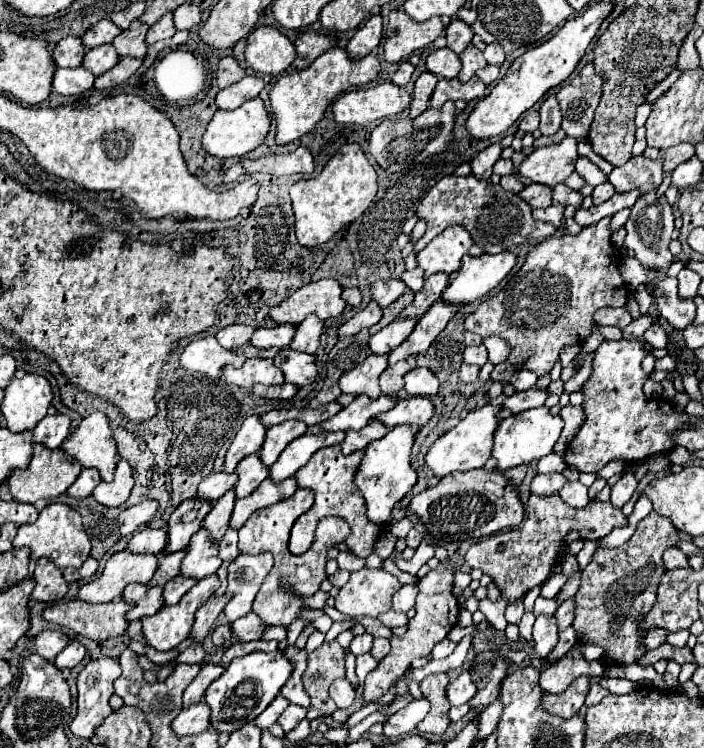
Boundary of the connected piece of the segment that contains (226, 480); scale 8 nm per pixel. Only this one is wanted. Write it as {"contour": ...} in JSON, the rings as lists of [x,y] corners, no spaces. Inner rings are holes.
{"contour":[[[213,472],[199,484],[199,498],[217,502],[227,490],[231,490],[237,482],[237,474],[227,474],[227,472]]]}

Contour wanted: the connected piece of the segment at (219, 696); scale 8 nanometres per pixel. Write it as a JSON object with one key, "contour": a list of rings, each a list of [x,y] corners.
{"contour":[[[257,650],[247,656],[235,658],[225,670],[225,674],[217,678],[205,694],[205,702],[211,706],[211,726],[215,726],[219,732],[235,732],[245,724],[253,722],[275,700],[279,688],[283,688],[291,672],[293,664],[289,662],[289,658],[283,656],[281,650],[275,652]]]}

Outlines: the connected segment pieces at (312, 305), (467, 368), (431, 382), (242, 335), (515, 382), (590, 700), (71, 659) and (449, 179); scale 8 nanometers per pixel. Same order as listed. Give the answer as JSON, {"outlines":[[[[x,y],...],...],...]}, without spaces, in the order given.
{"outlines":[[[[325,278],[319,282],[311,282],[297,292],[293,292],[287,300],[283,300],[279,306],[273,306],[269,316],[277,324],[301,324],[307,314],[315,312],[321,320],[339,316],[343,308],[347,306],[341,298],[343,288],[337,280]]],[[[463,364],[459,370],[459,378],[463,382],[475,382],[479,378],[479,366],[471,366],[471,364]]],[[[413,368],[405,376],[405,390],[409,396],[435,396],[439,380],[429,368]]],[[[233,324],[233,326],[225,326],[223,330],[217,332],[217,340],[223,348],[231,350],[237,346],[243,346],[251,340],[255,332],[255,326],[245,326],[245,324]]],[[[517,370],[517,372],[511,376],[511,380],[509,380],[509,384],[511,384],[515,390],[531,388],[531,386],[535,386],[535,382],[537,382],[537,374],[531,372],[531,370]]],[[[593,684],[591,686],[591,690],[589,690],[589,694],[587,694],[587,700],[585,700],[585,706],[589,708],[589,706],[595,706],[595,704],[599,704],[605,696],[609,694],[609,690],[607,688],[603,688],[601,684]]],[[[73,640],[63,652],[59,652],[57,660],[55,660],[55,666],[57,668],[75,668],[81,660],[85,658],[85,648],[79,640]]],[[[473,174],[469,176],[443,176],[429,194],[417,206],[417,216],[427,222],[427,232],[419,242],[415,242],[413,252],[421,252],[437,234],[441,234],[447,226],[461,224],[467,228],[471,238],[489,254],[499,254],[513,246],[525,242],[543,242],[545,238],[555,234],[555,228],[547,222],[537,222],[531,216],[531,208],[525,200],[519,200],[517,194],[507,192],[493,184],[491,180],[477,180]]]]}

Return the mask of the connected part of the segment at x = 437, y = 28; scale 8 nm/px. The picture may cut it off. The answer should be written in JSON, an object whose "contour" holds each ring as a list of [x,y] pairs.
{"contour":[[[403,10],[389,12],[383,42],[385,60],[391,64],[403,62],[415,50],[421,50],[427,44],[431,44],[443,32],[443,28],[445,26],[439,16],[433,16],[425,22],[415,22]]]}

